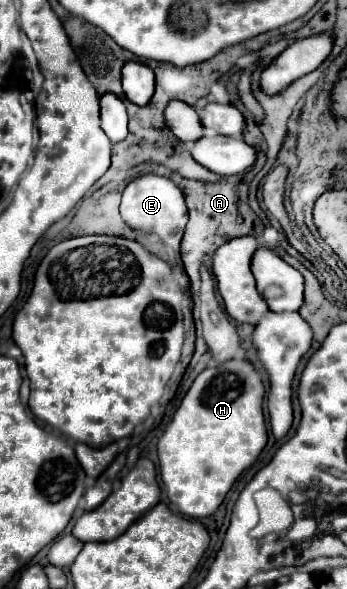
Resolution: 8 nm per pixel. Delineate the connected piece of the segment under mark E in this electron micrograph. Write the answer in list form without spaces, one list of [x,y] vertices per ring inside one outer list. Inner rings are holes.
[[[143,174],[131,180],[123,190],[121,216],[131,228],[147,232],[147,234],[157,234],[161,242],[167,244],[175,252],[175,258],[179,262],[177,252],[179,252],[179,242],[187,224],[187,206],[185,206],[183,192],[169,178],[157,176],[157,174]]]

